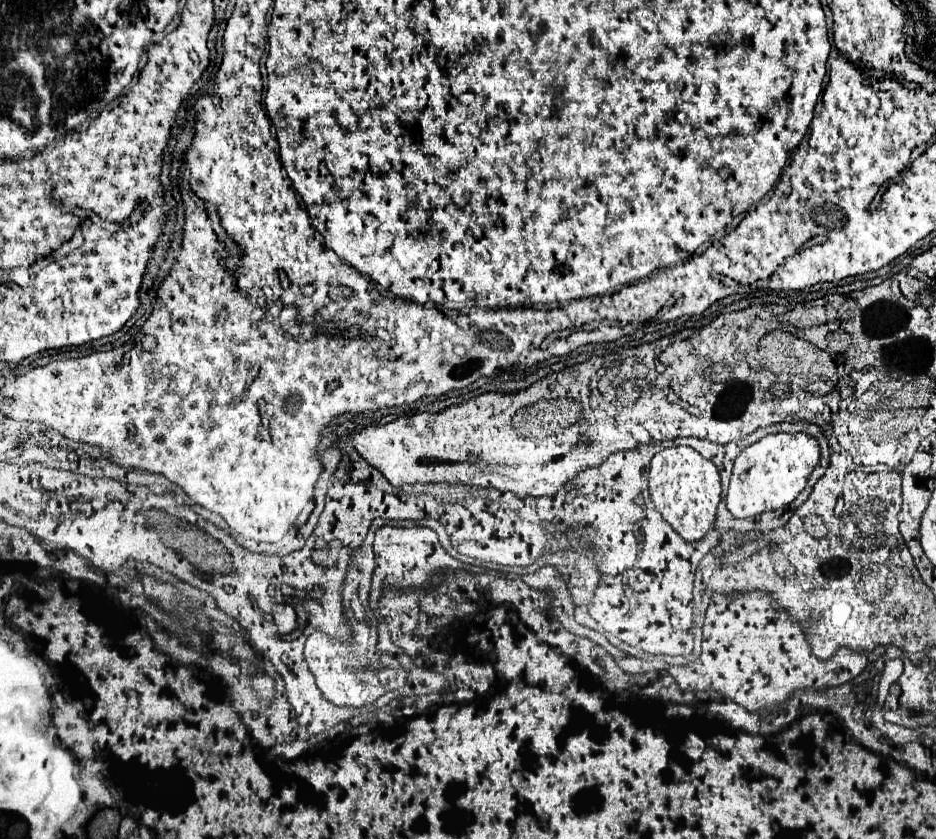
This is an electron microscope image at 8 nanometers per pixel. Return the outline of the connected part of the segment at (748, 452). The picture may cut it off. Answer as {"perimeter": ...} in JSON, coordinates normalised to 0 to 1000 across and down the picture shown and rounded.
{"perimeter":[[[824,517],[798,532],[783,553],[777,584],[777,605],[785,617],[804,617],[845,601],[860,582],[864,565],[875,551],[875,532],[862,517]]]}

